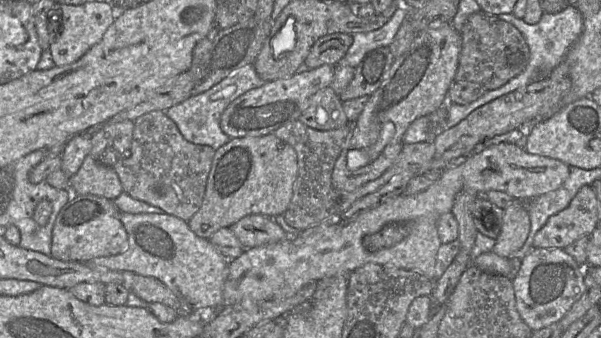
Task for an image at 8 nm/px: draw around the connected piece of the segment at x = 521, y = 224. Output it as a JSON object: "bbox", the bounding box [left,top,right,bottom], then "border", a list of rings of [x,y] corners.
{"bbox":[492,199,531,258],"border":[[[514,199],[504,210],[502,229],[492,251],[509,258],[524,245],[531,223],[522,200]]]}

